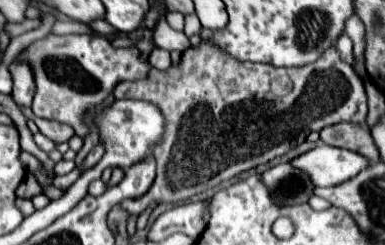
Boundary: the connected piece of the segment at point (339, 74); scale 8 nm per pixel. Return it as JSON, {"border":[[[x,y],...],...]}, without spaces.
{"border":[[[201,42],[199,48],[189,48],[183,52],[177,66],[171,66],[163,72],[151,68],[151,74],[139,82],[121,82],[115,86],[115,98],[151,102],[163,110],[163,118],[167,122],[167,134],[163,134],[163,142],[155,146],[157,178],[147,194],[121,202],[129,214],[141,214],[149,204],[183,202],[191,196],[219,186],[221,182],[245,170],[271,162],[275,156],[281,156],[301,144],[315,130],[319,132],[325,126],[339,122],[365,122],[367,116],[363,80],[351,70],[351,66],[343,64],[335,48],[325,50],[323,56],[313,64],[301,68],[275,68],[269,64],[239,62],[213,44]]]}

